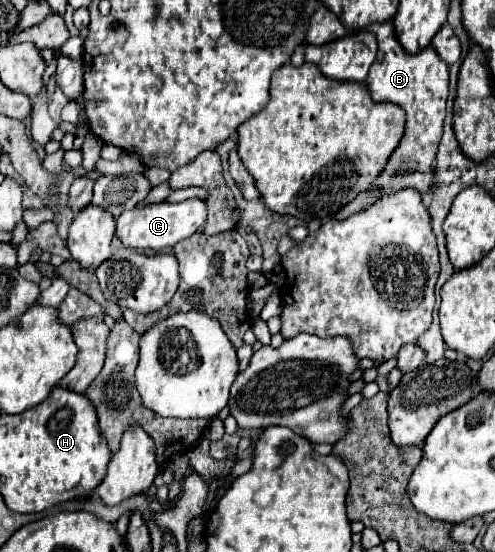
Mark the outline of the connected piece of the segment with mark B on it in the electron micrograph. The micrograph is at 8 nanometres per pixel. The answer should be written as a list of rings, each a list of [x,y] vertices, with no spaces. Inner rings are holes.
[[[390,20],[382,24],[370,24],[366,30],[374,32],[378,38],[378,58],[368,74],[368,90],[374,102],[394,102],[406,112],[406,132],[400,140],[398,148],[390,156],[386,168],[380,178],[372,184],[372,188],[384,188],[386,194],[414,188],[420,194],[426,194],[432,184],[432,172],[436,164],[436,148],[442,136],[442,120],[448,98],[448,64],[434,54],[432,46],[426,46],[418,54],[408,54],[396,38],[394,26]]]

